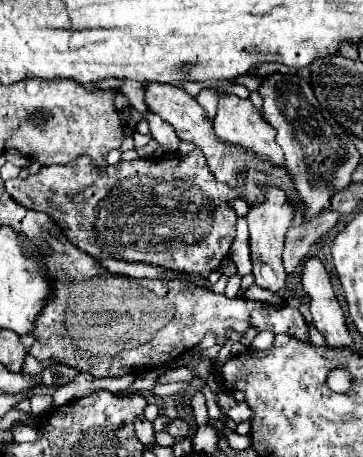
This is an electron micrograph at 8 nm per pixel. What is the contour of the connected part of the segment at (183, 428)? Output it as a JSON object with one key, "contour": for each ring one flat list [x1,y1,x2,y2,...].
{"contour":[[171,419,167,425,165,425,165,431,171,433,176,439,183,439,189,435,189,423,183,421,183,419]]}

